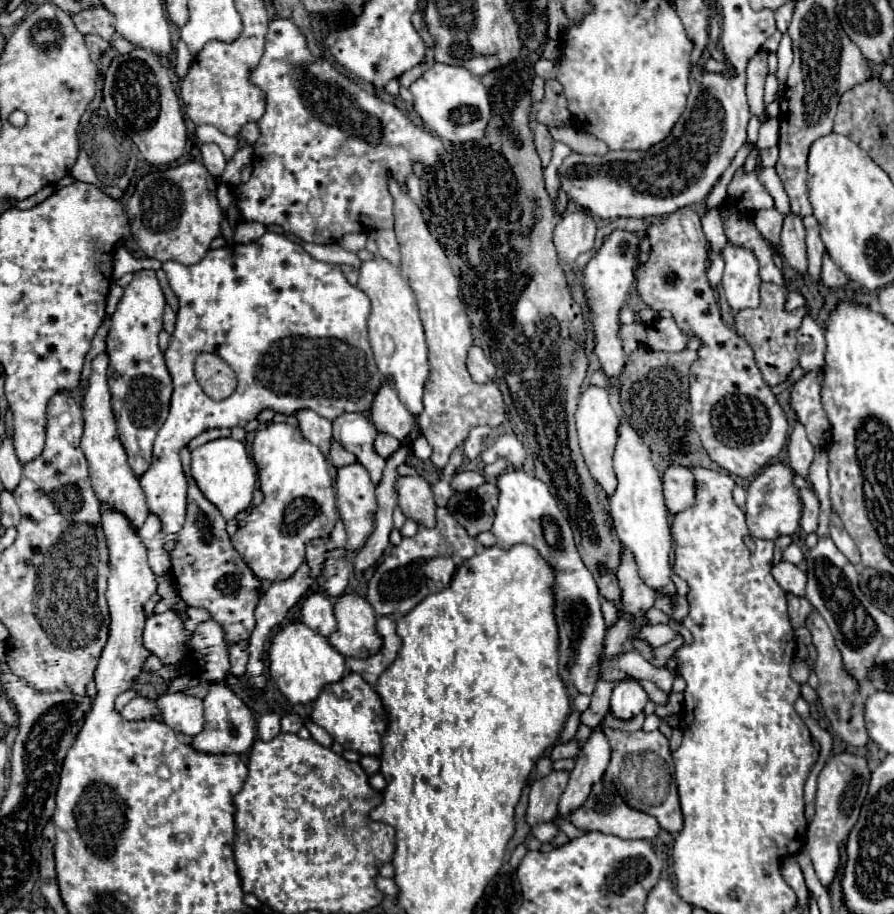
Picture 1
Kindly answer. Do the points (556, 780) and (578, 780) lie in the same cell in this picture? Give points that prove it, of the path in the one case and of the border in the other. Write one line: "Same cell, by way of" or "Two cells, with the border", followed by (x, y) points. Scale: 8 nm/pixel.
Two cells, with the border (559, 816), (559, 803), (561, 797), (563, 796), (563, 793), (565, 792), (570, 773)

